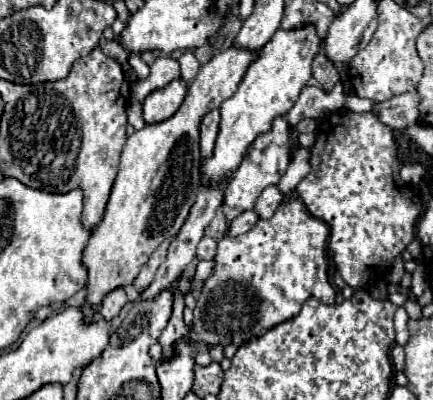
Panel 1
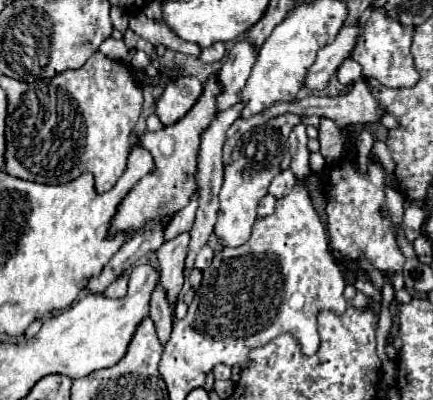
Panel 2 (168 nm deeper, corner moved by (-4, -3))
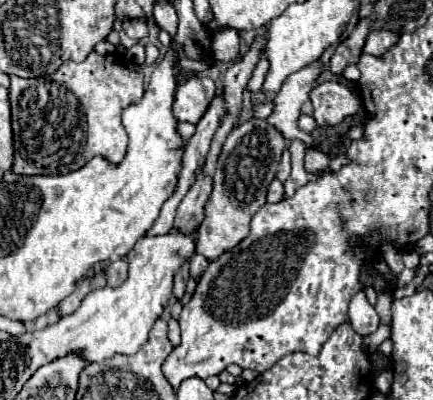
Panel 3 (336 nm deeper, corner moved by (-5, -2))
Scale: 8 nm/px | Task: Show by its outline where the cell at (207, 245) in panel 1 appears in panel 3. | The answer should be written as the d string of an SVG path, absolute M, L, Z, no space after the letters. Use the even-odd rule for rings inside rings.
M195 253L193 259L191 259L191 263L189 263L189 273L191 273L191 277L193 277L193 279L199 279L199 277L203 275L203 271L205 271L207 265L209 265L209 261L207 261L203 255Z

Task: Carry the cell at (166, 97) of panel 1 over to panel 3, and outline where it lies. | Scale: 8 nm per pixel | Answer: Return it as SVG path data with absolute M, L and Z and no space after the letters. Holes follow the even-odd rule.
M193 75L191 79L185 79L175 93L175 103L173 103L173 115L177 121L187 121L187 123L197 123L213 97L217 95L215 81L203 75Z

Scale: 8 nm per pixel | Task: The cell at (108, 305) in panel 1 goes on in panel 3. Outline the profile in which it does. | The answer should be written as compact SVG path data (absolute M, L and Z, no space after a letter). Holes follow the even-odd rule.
M119 259L115 263L109 263L105 269L105 275L107 275L109 287L119 287L127 279L127 259Z

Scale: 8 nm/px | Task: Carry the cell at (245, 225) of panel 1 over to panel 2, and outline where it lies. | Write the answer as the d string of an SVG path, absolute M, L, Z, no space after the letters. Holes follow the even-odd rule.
M266 194L266 196L262 198L260 206L258 206L258 216L260 216L260 218L266 218L266 216L274 214L274 204L276 204L276 200L274 200L270 194Z

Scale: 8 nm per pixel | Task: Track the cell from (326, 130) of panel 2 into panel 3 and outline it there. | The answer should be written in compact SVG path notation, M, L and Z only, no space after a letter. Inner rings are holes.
M325 81L313 87L311 103L315 109L313 117L321 127L337 125L347 115L355 115L363 109L361 99L337 81Z

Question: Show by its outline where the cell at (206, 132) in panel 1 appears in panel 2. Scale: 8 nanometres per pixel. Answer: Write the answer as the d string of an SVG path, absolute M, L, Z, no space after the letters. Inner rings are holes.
M236 104L232 108L228 108L226 112L220 112L212 124L208 126L208 130L204 132L202 136L202 146L200 146L200 156L198 156L198 174L196 174L196 180L198 180L198 212L196 212L196 222L190 230L190 246L188 246L188 258L186 258L186 268L192 268L194 266L194 258L198 254L198 250L208 242L210 234L214 232L214 224L216 224L216 216L218 216L218 192L222 188L222 174L224 174L224 166L222 166L222 146L224 146L224 140L226 140L226 130L236 122L238 114L242 110L242 104Z

